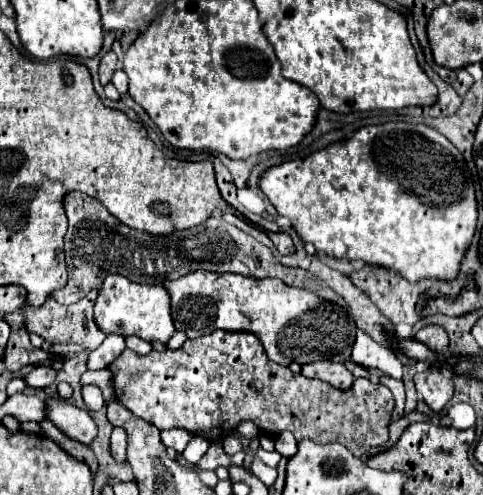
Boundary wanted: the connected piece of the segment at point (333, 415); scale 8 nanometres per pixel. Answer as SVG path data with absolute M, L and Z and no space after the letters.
M213 332L199 340L187 340L177 350L153 350L147 356L125 350L109 364L109 370L113 372L115 398L135 416L155 424L159 430L183 428L209 442L221 442L241 420L251 420L271 436L289 430L297 440L309 438L315 444L339 442L357 458L361 458L369 448L383 446L389 440L389 422L395 408L389 388L383 384L371 384L371 388L367 388L363 382L355 382L349 390L339 390L327 382L309 380L289 368L271 364L263 352L263 344L259 344L259 340L255 340L249 332Z

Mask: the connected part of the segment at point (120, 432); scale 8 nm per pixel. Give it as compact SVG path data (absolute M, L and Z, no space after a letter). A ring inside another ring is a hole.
M113 428L113 432L111 432L113 458L119 462L125 462L125 448L127 448L127 432L123 428Z

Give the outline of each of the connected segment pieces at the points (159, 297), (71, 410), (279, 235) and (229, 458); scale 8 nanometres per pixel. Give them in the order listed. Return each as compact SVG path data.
M107 276L97 302L95 302L95 322L99 330L105 334L121 334L121 336L139 336L147 342L169 342L169 338L175 334L175 326L171 320L171 306L169 306L169 294L163 286L149 286L141 284L135 286L135 282L127 280L125 276Z
M49 396L45 400L45 414L47 414L47 420L51 420L71 440L89 444L97 436L97 426L91 420L89 412L73 406L67 400Z
M269 232L269 238L273 240L279 254L293 254L295 252L295 246L293 246L293 240L291 240L289 234L285 234L285 232Z
M211 444L209 450L205 452L205 456L201 458L201 464L199 468L205 468L205 470L215 470L217 466L223 466L229 468L230 465L243 465L243 458L245 458L245 452L237 452L234 455L225 454L223 446L221 444Z

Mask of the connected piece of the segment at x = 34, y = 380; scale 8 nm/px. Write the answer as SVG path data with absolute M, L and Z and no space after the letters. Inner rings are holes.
M39 364L25 376L25 380L33 388L45 388L55 382L55 376L57 376L57 370L51 364Z

